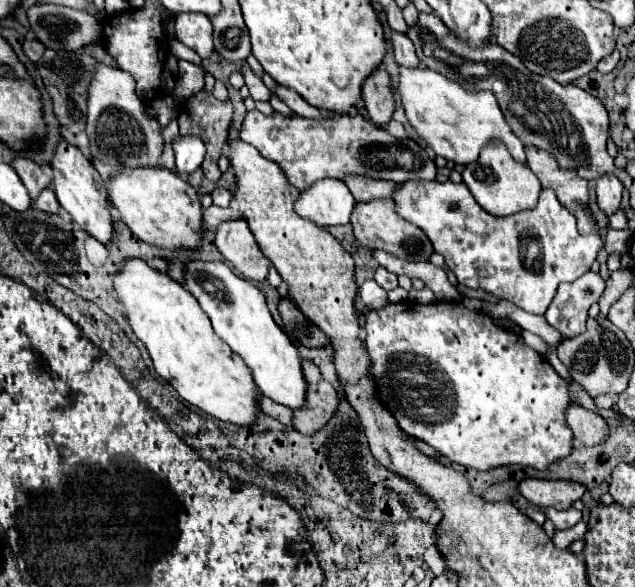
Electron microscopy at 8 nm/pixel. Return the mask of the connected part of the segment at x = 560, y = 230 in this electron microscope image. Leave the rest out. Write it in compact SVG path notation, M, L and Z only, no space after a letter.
M408 181L398 187L396 195L396 211L406 221L418 225L428 239L432 241L432 247L436 253L440 253L446 259L446 265L456 275L458 283L472 289L484 289L486 293L492 293L498 299L508 299L520 309L544 315L548 305L552 303L552 297L556 293L556 287L562 281L574 281L580 275L584 275L590 265L596 261L598 251L602 247L602 239L598 235L580 235L576 229L576 217L556 199L554 191L542 189L538 205L524 213L514 213L508 217L496 217L484 211L468 187L464 183L438 183L438 181Z

